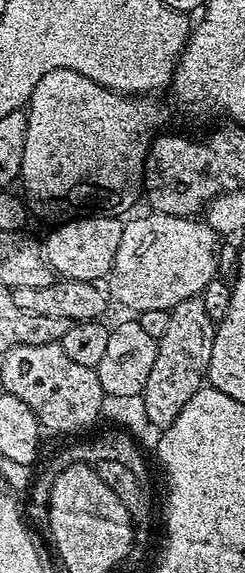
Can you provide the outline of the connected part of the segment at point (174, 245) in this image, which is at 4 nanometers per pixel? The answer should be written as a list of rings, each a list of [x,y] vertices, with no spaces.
[[[148,215],[125,224],[111,273],[112,299],[114,296],[137,314],[147,310],[165,312],[179,302],[200,297],[217,272],[219,240],[208,224],[187,216]]]

